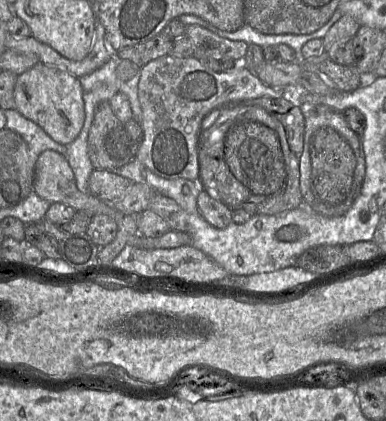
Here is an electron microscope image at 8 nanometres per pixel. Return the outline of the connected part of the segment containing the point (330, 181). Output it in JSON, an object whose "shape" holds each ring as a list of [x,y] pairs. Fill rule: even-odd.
{"shape":[[[319,128],[312,135],[310,146],[309,143],[304,142],[300,159],[299,188],[303,205],[327,217],[345,215],[353,204],[349,192],[352,188],[356,165],[355,153],[344,138],[332,128]],[[325,205],[338,206],[326,207]]]}

